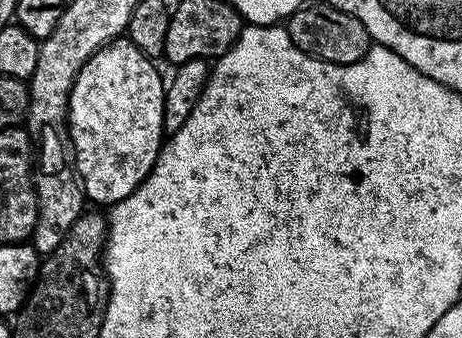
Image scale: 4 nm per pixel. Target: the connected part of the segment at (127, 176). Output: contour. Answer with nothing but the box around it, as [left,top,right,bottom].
[67,35,165,207]

